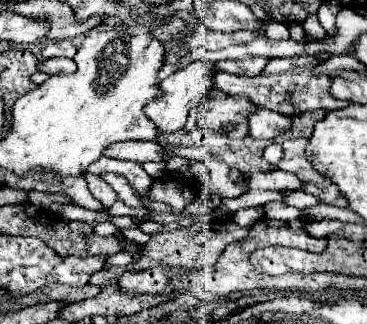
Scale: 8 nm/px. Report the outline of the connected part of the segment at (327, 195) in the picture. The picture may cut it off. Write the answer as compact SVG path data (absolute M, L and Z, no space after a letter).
M305 185L303 187L303 191L305 193L309 193L309 195L315 195L315 197L319 197L321 199L321 203L335 203L337 199L339 199L339 189L335 189L335 185L331 185L331 187L327 187L327 189L321 189L321 187L317 187L317 185Z

